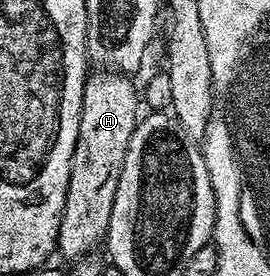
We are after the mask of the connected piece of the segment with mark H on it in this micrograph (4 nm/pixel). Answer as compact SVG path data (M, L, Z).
M95 72L87 79L87 83L83 86L83 103L81 104L81 120L77 128L77 144L73 148L73 160L69 168L69 188L65 192L65 208L61 212L61 228L59 229L59 245L57 247L58 253L64 254L67 260L78 260L80 258L88 257L95 249L104 245L107 229L109 228L109 216L113 216L113 196L117 196L117 180L121 180L121 168L125 168L125 152L129 152L129 140L135 131L135 125L140 120L141 111L141 94L135 86L131 83L130 77L117 74L114 72Z

